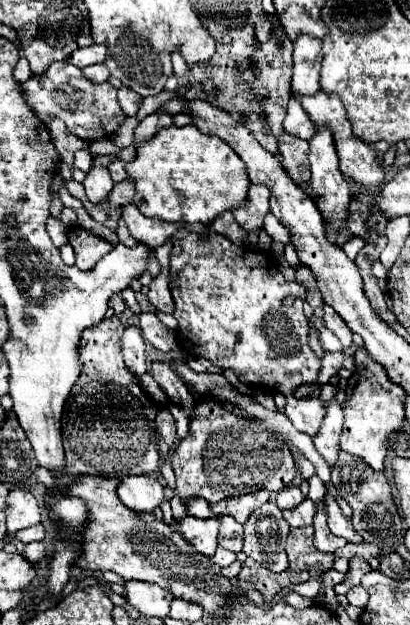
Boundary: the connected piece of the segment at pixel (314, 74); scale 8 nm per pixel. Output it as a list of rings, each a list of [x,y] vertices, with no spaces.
[[[299,37],[293,43],[293,81],[291,91],[295,95],[315,95],[321,91],[319,69],[321,69],[321,41],[313,37]]]

